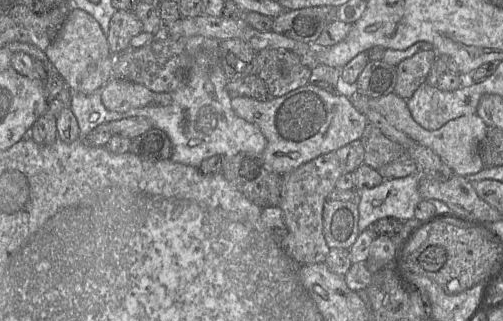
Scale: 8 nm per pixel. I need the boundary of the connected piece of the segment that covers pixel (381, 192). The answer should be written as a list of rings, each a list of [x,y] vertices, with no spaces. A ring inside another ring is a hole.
[[[413,174],[384,179],[372,189],[359,191],[359,232],[369,229],[382,218],[396,218],[402,222],[415,218],[415,208],[423,200],[419,194],[420,178],[420,174]]]

